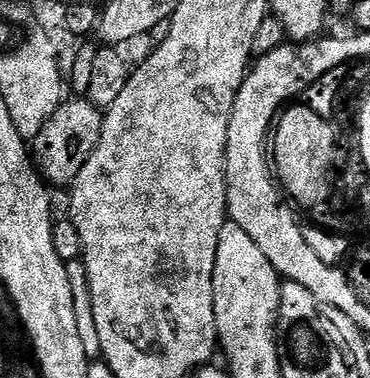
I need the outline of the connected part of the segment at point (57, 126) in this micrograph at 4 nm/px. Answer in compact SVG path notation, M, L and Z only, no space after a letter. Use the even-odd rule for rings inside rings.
M67 99L51 116L49 123L45 123L45 127L41 127L41 131L33 142L33 161L38 172L52 186L54 186L53 184L63 185L63 187L70 186L71 182L75 180L77 171L81 171L81 167L85 167L89 155L99 142L99 136L103 130L103 118L104 114L92 101Z

